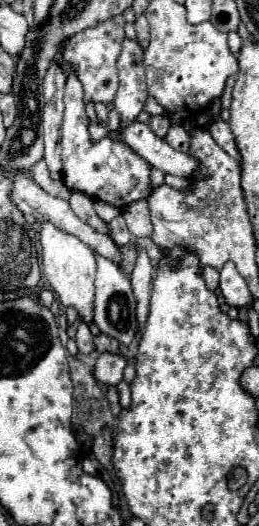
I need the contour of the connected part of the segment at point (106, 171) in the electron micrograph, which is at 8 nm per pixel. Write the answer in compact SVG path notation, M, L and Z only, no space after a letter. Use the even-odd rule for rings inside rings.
M70 73L66 79L64 91L64 121L62 121L62 173L64 183L70 189L84 191L90 197L106 201L118 209L144 199L152 193L150 187L150 165L138 157L124 141L104 137L94 143L88 133L90 119L84 109L84 89L76 73Z

